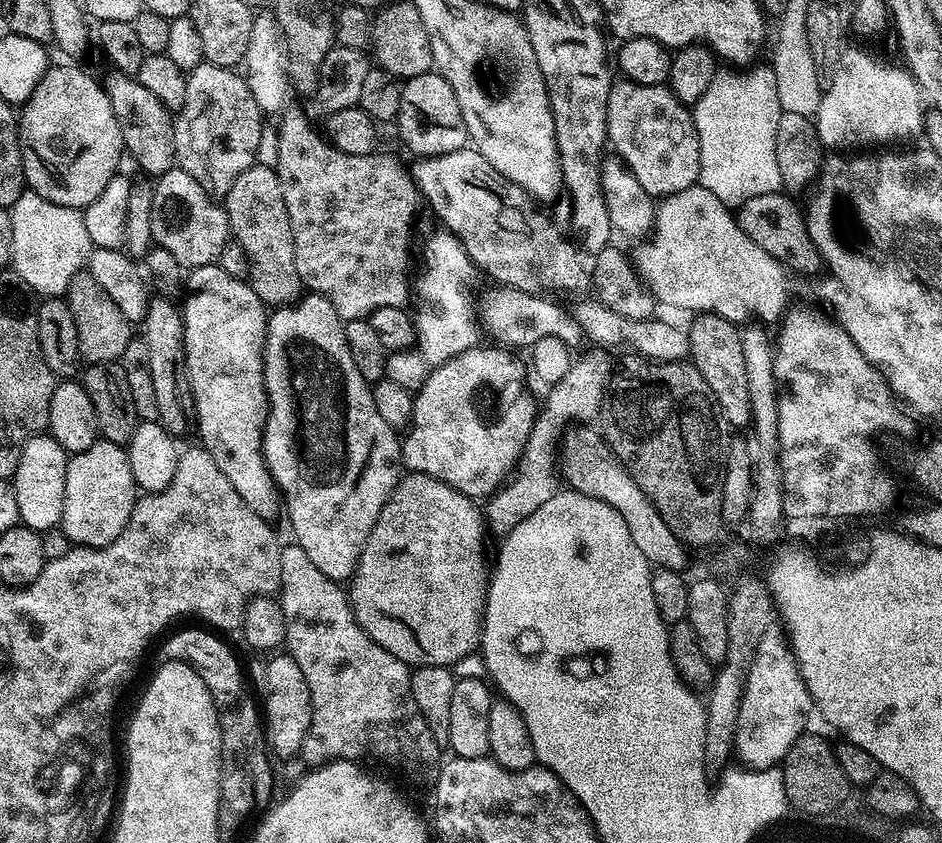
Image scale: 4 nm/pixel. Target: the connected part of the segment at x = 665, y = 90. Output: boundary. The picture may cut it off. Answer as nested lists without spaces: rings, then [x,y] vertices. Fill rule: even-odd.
[[[617,79],[612,85],[606,102],[608,140],[616,148],[615,155],[627,164],[628,169],[638,178],[638,186],[653,198],[676,196],[682,190],[693,187],[700,178],[700,147],[698,130],[689,105],[680,101],[672,89],[663,85],[642,86],[633,80]]]

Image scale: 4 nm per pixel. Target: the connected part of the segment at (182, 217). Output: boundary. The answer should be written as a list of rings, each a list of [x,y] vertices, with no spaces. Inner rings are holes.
[[[173,166],[154,184],[154,210],[150,210],[150,230],[155,247],[165,248],[186,270],[217,263],[222,250],[230,243],[228,216],[223,207],[186,174]]]

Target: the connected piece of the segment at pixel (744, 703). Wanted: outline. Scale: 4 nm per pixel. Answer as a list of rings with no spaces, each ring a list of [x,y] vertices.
[[[776,626],[768,628],[744,675],[744,693],[736,718],[735,755],[738,760],[740,756],[745,764],[743,767],[748,770],[767,770],[783,765],[790,746],[805,735],[808,715],[813,712],[812,696],[800,677],[800,668],[785,633]]]

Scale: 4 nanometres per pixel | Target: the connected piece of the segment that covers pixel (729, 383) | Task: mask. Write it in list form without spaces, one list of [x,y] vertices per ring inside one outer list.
[[[699,313],[693,320],[687,331],[690,362],[715,394],[725,421],[731,427],[747,427],[751,423],[752,407],[739,327],[733,321],[713,313]]]

